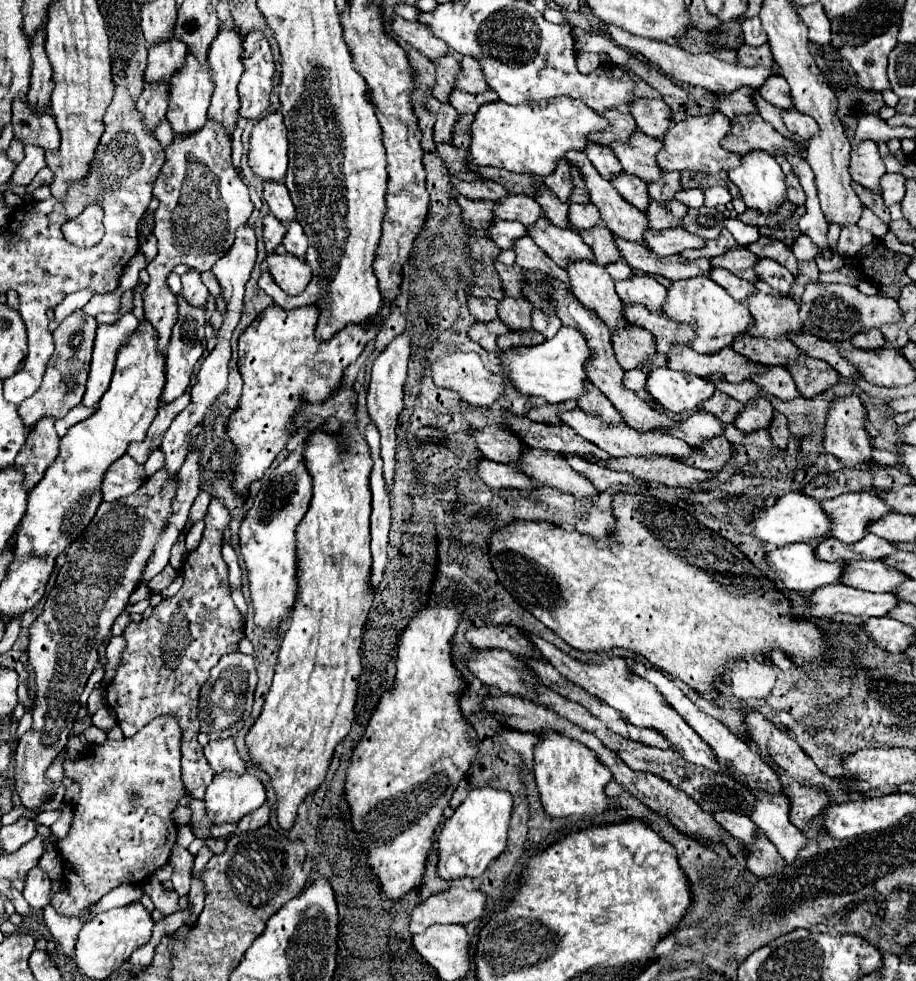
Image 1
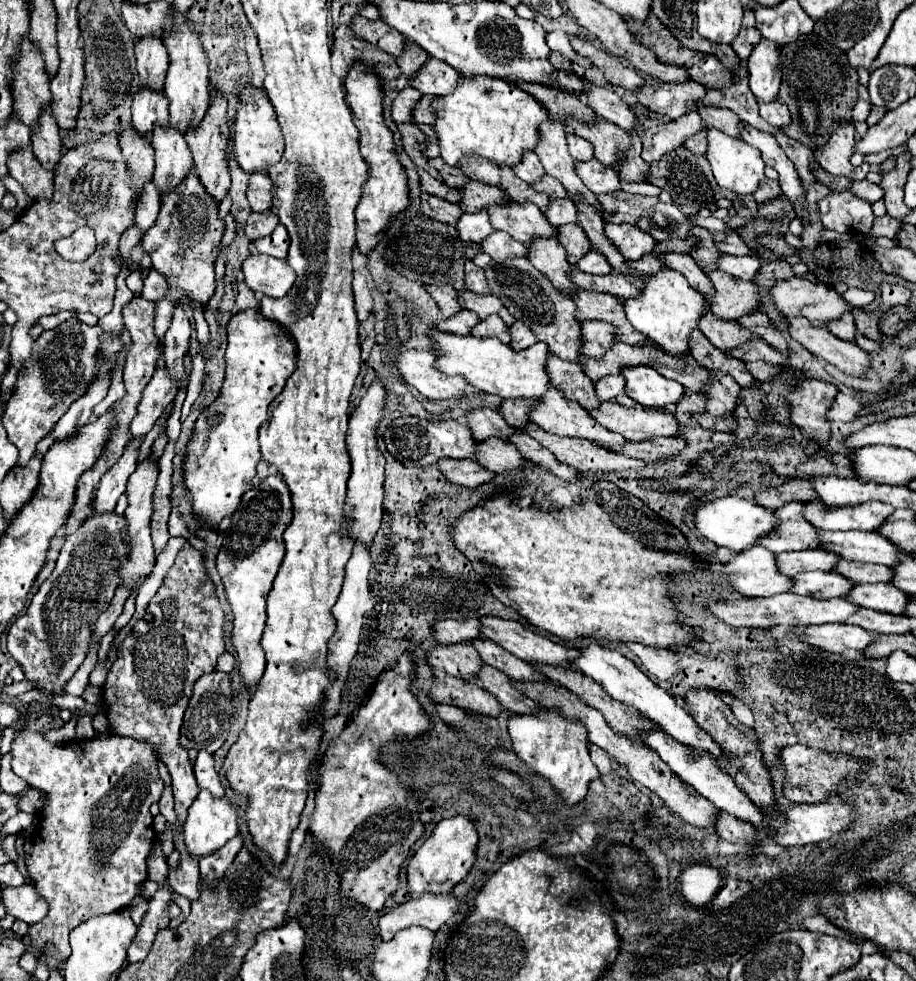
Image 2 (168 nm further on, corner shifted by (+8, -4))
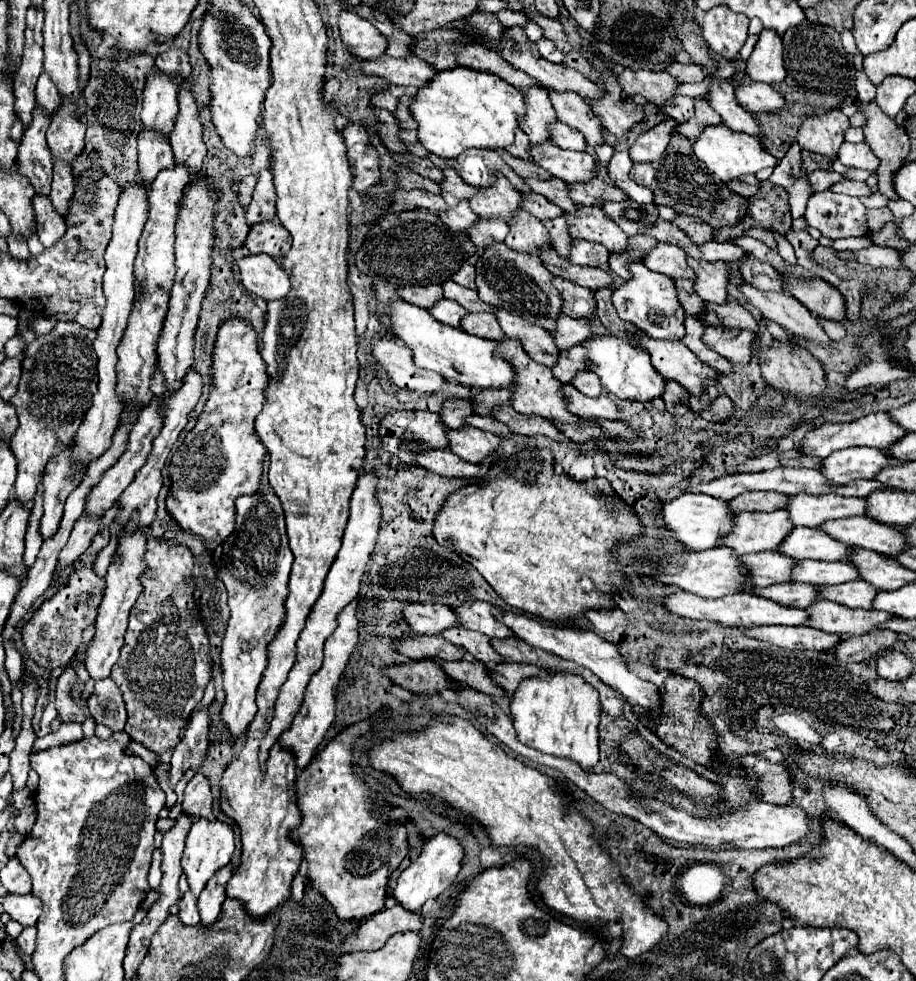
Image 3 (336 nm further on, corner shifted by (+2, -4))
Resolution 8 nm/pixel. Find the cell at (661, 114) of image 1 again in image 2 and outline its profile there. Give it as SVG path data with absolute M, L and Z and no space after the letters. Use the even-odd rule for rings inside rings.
M587 86L579 98L583 102L587 102L595 114L599 114L601 118L621 126L623 130L631 132L631 128L637 128L639 118L635 116L635 112L629 108L627 102L623 102L613 90L609 88L597 88L597 86Z

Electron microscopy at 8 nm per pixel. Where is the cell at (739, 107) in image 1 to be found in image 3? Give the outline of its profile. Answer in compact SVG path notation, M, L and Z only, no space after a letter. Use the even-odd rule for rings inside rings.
M629 68L619 72L617 82L627 96L639 94L657 106L661 106L667 98L671 98L675 94L675 88L679 86L679 82L673 80L667 72L629 70Z

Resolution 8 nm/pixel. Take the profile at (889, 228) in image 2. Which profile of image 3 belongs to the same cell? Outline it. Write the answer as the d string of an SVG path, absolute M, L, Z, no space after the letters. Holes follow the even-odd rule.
M887 206L879 208L879 210L867 210L867 224L869 224L871 232L877 232L885 222L891 222L891 220L895 220L895 216L891 214L891 210Z

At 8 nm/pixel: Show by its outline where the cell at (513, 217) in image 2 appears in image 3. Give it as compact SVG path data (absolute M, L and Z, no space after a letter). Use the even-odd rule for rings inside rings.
M497 176L497 180L489 188L481 188L473 200L469 200L473 212L477 216L489 216L489 218L501 218L505 222L511 220L511 214L519 210L521 194L505 180L505 176Z

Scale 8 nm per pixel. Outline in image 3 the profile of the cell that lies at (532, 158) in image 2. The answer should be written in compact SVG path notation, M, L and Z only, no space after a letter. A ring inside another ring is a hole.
M517 128L517 132L515 132L515 140L513 140L513 144L507 148L507 152L513 154L513 156L517 156L517 158L529 160L531 156L529 156L527 150L529 150L529 138L525 136L525 132L523 132L521 128Z

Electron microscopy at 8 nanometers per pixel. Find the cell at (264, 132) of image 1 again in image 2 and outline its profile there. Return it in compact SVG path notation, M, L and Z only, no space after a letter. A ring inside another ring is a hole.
M241 86L241 106L237 110L237 120L231 126L231 138L239 166L249 174L265 172L267 168L271 168L271 164L277 164L281 160L283 156L281 128L277 124L277 116L269 98L261 88Z

